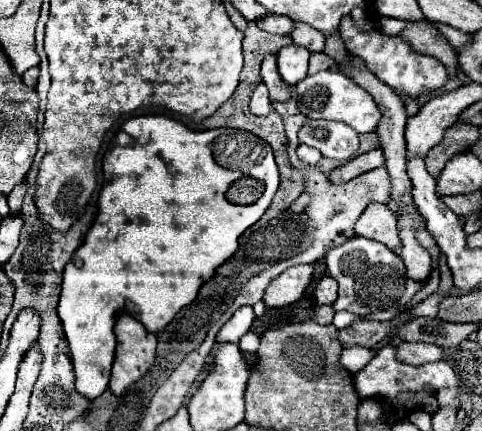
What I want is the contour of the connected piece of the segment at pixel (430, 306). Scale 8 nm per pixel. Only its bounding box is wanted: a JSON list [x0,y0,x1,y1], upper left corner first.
[409,294,443,318]

